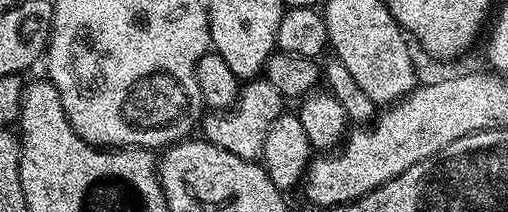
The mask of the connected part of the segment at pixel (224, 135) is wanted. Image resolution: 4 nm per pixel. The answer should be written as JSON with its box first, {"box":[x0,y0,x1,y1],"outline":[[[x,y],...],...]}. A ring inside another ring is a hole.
{"box":[202,78,286,161],"outline":[[[263,78],[247,81],[240,89],[240,96],[236,99],[234,107],[227,112],[208,114],[202,120],[202,136],[211,144],[222,146],[222,150],[230,150],[230,154],[238,154],[238,158],[259,161],[264,155],[266,134],[270,126],[286,108],[286,97],[270,82]],[[204,128],[204,132],[203,132]]]}

